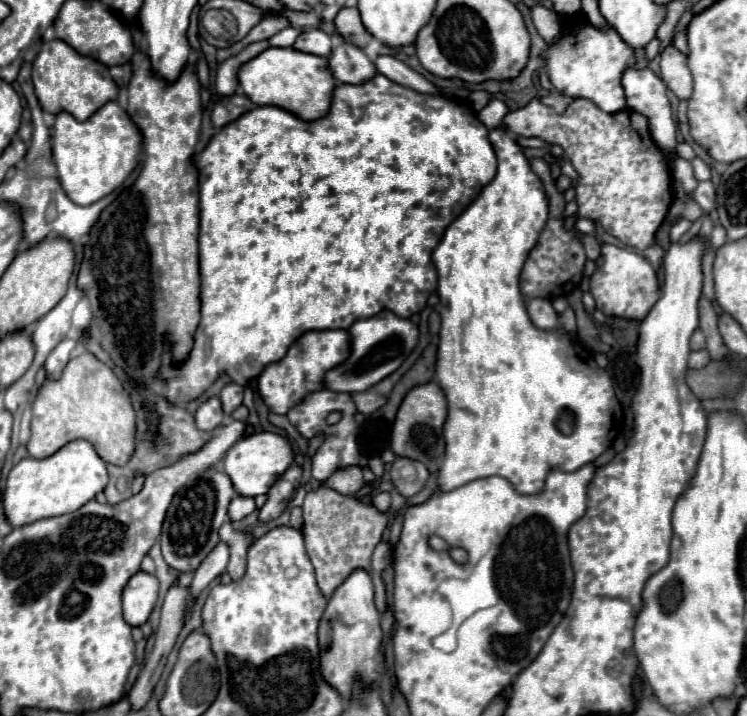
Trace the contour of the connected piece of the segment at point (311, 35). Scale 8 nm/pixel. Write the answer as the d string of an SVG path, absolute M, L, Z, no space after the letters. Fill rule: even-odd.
M313 29L313 31L303 31L295 45L293 45L297 51L303 51L303 53L313 53L313 55L321 55L321 57L327 57L333 49L333 41L331 37L321 31L321 29Z

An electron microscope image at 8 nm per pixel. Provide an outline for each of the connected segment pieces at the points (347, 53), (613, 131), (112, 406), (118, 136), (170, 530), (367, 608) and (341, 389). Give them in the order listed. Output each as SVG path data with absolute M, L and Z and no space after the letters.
M341 43L339 47L335 47L329 57L329 67L335 79L351 85L363 83L373 77L373 73L377 73L371 59L353 43Z
M533 99L527 107L507 113L503 125L519 137L539 137L559 143L565 157L579 173L575 187L577 217L599 223L607 233L639 251L655 243L655 233L675 201L669 161L649 133L649 119L637 111L623 109L605 113L591 101L575 99L563 115Z
M85 351L67 363L59 379L45 379L37 387L27 451L35 459L45 459L73 439L87 439L93 443L103 461L125 465L135 449L135 425L137 413L123 383L111 367L99 361L93 353Z
M115 101L105 103L87 121L77 121L65 111L57 113L51 141L59 183L77 205L91 205L117 189L135 169L141 155L141 133Z
M221 467L207 469L197 477L191 477L173 497L169 513L163 523L161 549L167 565L177 571L193 573L203 563L203 559L215 549L219 543L219 527L229 519L227 507L235 497L233 485Z
M355 569L331 595L327 609L319 621L319 647L321 647L321 673L345 699L351 697L353 677L359 675L365 683L379 679L383 671L381 645L381 615L375 607L375 591L371 575L365 569Z
M385 311L369 319L355 321L349 327L349 335L351 335L349 357L323 375L323 387L335 393L361 393L377 385L387 375L391 375L403 363L403 359L411 353L411 349L417 345L419 329L411 321Z

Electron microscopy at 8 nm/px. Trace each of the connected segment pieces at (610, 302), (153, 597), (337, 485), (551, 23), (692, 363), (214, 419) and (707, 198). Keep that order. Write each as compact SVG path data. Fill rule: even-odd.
M601 243L599 265L601 265L601 275L590 277L590 293L595 297L597 309L603 311L605 315L641 321L649 313L649 309L655 305L661 293L657 283L657 273L649 265L649 261L633 251L627 251L609 243Z
M139 571L129 579L123 589L123 617L131 627L139 627L149 619L157 601L157 591L159 581L145 571Z
M351 465L351 467L343 467L337 473L333 473L327 481L327 487L339 491L341 495L353 495L355 491L359 491L363 487L363 473L361 467Z
M537 3L533 9L531 9L531 17L533 17L533 23L539 31L539 35L549 43L553 41L553 37L557 37L559 29L561 29L561 23L559 23L559 15L547 7L543 7L541 3Z
M693 351L693 353L689 355L689 367L691 367L691 369L701 369L701 367L705 367L709 361L711 361L711 357L709 357L707 351Z
M217 395L209 397L195 411L195 425L201 431L213 431L223 421L225 421L225 413L223 413L223 407L221 407L221 399Z
M703 181L697 185L697 189L691 193L691 199L701 205L703 211L711 211L715 207L715 187L711 181Z

